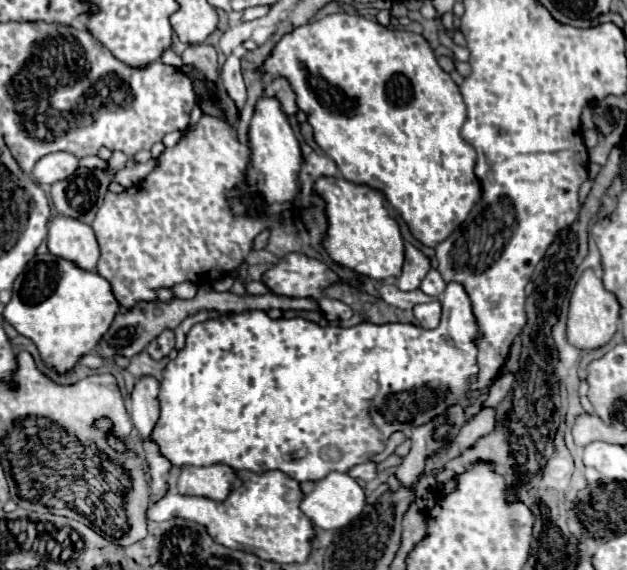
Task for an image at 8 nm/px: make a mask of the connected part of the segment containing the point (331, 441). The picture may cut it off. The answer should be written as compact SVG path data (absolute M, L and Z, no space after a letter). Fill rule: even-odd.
M449 282L447 290L441 300L443 314L441 322L433 330L425 330L421 326L413 324L371 324L371 322L361 322L351 328L341 328L341 326L319 326L315 322L303 320L303 318L293 318L293 320L271 320L265 312L253 310L253 312L243 312L243 314L231 314L231 316L221 316L219 320L207 320L201 324L195 324L191 332L187 334L187 344L179 352L175 360L171 360L165 370L163 370L163 380L161 380L161 392L159 392L159 402L161 402L161 418L157 422L157 428L153 430L153 440L159 444L161 454L169 458L173 466L211 466L211 464L227 464L233 470L251 470L251 472L265 472L265 470L281 470L287 476L305 482L305 480L321 480L325 474L331 470L337 472L347 472L355 464L367 462L367 458L379 454L385 450L385 444L389 436L399 428L399 424L411 424L411 426L423 426L425 422L431 422L433 418L445 414L449 406L455 404L465 404L473 400L473 392L469 390L471 380L477 376L477 346L475 340L479 338L479 326L471 310L471 300L467 292L463 290L461 284ZM325 448L337 448L341 452L339 460L331 460L325 456Z

